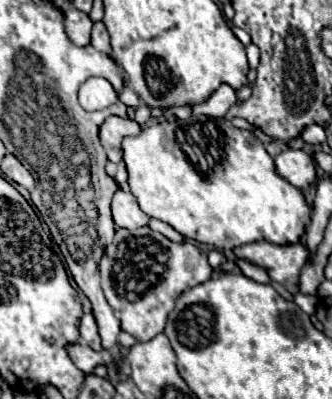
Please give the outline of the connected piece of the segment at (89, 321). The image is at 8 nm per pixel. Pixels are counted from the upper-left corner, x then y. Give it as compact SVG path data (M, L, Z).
M85 312L83 318L81 318L81 324L79 324L79 330L81 330L81 340L91 346L95 352L101 352L101 342L99 342L99 334L97 334L97 324L95 324L95 318L91 312Z

